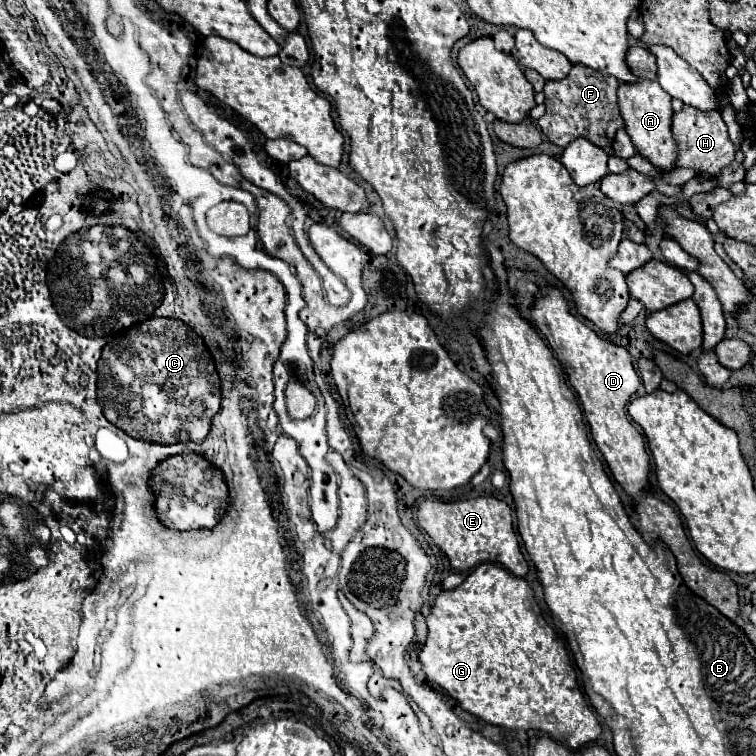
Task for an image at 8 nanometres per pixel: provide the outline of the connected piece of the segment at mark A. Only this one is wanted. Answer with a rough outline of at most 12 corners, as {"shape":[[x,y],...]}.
{"shape":[[657,81],[619,85],[619,111],[639,155],[677,165],[671,95]]}

